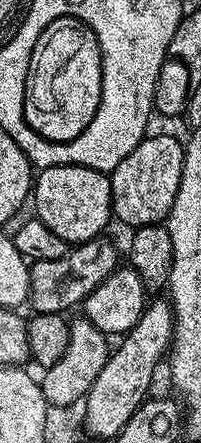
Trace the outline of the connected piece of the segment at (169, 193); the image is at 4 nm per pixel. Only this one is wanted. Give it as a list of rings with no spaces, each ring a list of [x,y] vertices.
[[[151,133],[144,137],[137,149],[133,149],[133,153],[129,153],[129,157],[109,173],[114,218],[128,223],[131,229],[162,224],[173,209],[173,201],[181,185],[184,150],[184,144],[178,143],[171,135]]]

